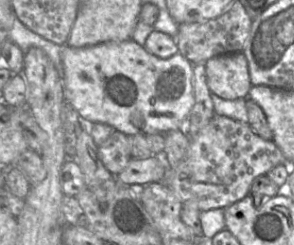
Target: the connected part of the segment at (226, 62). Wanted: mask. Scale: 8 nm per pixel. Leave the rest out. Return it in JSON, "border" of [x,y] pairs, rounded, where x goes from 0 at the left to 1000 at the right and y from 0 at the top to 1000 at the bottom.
{"border":[[[827,212],[752,220],[697,257],[714,380],[793,408],[844,400],[857,351],[840,241]]]}

